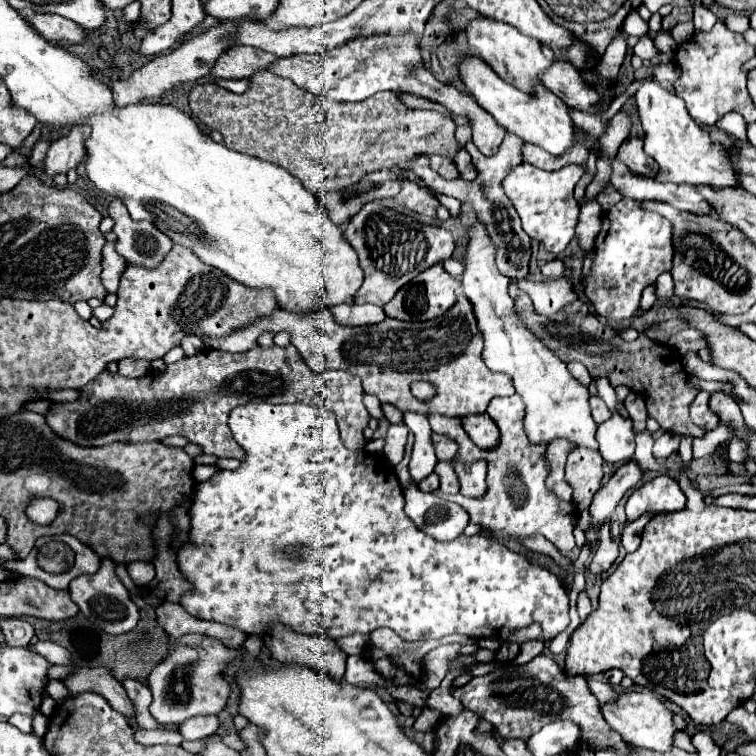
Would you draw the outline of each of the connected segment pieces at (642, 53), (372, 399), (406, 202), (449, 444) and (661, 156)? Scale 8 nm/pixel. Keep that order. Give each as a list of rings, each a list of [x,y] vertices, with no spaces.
[[[648,36],[640,38],[640,40],[636,42],[636,46],[634,46],[634,54],[636,54],[638,58],[642,58],[642,60],[650,60],[650,58],[656,54],[654,42],[652,42]]]
[[[364,394],[364,406],[366,406],[366,410],[368,410],[368,414],[372,416],[372,418],[382,418],[384,414],[382,414],[382,408],[380,408],[380,400],[376,398],[376,396],[370,396],[370,394]]]
[[[402,180],[402,192],[396,196],[396,200],[408,210],[426,216],[436,216],[436,208],[440,206],[440,202],[432,194],[428,194],[424,188],[416,186],[410,180]]]
[[[432,434],[432,444],[434,444],[434,452],[438,456],[438,460],[452,460],[458,452],[458,444],[454,440],[450,440],[448,436],[442,434]]]
[[[642,80],[638,92],[636,92],[636,102],[638,102],[638,112],[640,112],[640,120],[642,120],[642,128],[646,132],[644,136],[644,150],[648,156],[652,156],[660,170],[654,176],[658,182],[674,182],[674,184],[690,184],[690,186],[710,186],[714,190],[722,190],[722,188],[738,188],[738,170],[734,168],[734,164],[730,162],[730,154],[732,152],[740,152],[734,146],[724,146],[716,140],[710,138],[710,134],[698,126],[692,116],[686,112],[684,100],[678,98],[672,92],[666,92],[656,80]]]

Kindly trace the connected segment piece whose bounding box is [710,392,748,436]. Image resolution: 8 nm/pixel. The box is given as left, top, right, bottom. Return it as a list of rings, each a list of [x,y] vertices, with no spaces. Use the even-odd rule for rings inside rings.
[[[716,392],[716,394],[712,394],[712,398],[710,398],[710,408],[720,414],[722,422],[732,424],[732,426],[736,428],[736,436],[748,432],[748,430],[746,430],[746,424],[744,424],[744,418],[742,418],[742,414],[740,414],[740,408],[738,408],[738,404],[734,402],[734,398]]]

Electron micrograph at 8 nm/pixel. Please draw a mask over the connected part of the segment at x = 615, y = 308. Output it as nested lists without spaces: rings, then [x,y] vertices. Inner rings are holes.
[[[622,198],[616,206],[602,212],[602,230],[596,240],[596,256],[592,262],[592,270],[586,280],[584,294],[594,304],[596,312],[600,316],[606,316],[610,320],[622,320],[632,318],[634,310],[638,308],[642,290],[646,286],[652,286],[656,278],[662,272],[672,270],[672,256],[674,256],[674,244],[672,244],[672,224],[658,212],[644,210],[636,200]]]

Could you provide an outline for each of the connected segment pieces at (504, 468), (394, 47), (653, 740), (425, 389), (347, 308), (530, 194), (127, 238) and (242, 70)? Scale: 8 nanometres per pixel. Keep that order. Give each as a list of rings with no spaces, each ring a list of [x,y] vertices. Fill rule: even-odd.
[[[518,394],[510,398],[494,398],[488,406],[488,416],[496,422],[500,430],[500,438],[494,446],[494,450],[480,450],[480,458],[488,464],[488,492],[474,500],[466,498],[462,494],[438,494],[448,502],[458,502],[468,514],[470,522],[488,526],[498,538],[522,538],[532,534],[542,534],[548,538],[560,552],[570,552],[574,544],[572,528],[576,524],[574,504],[572,502],[560,502],[548,488],[546,488],[546,476],[550,466],[546,464],[546,444],[530,444],[522,416],[524,416],[524,404]]]
[[[356,36],[344,46],[338,46],[322,56],[316,54],[298,54],[288,58],[278,58],[270,72],[290,78],[294,84],[298,84],[304,90],[310,90],[318,96],[326,96],[332,100],[344,100],[344,102],[360,102],[376,92],[390,90],[398,94],[414,94],[422,96],[434,102],[440,102],[450,112],[466,114],[472,122],[472,138],[476,148],[484,156],[492,156],[498,152],[502,138],[506,130],[496,124],[496,120],[486,114],[472,96],[456,90],[454,86],[446,86],[442,82],[436,82],[432,74],[424,68],[422,56],[420,56],[420,38],[418,36]]]
[[[652,690],[624,692],[614,704],[602,704],[602,714],[610,728],[616,730],[632,746],[656,752],[668,752],[674,748],[674,736],[678,730],[674,726],[672,712]]]
[[[418,380],[418,382],[412,386],[412,394],[414,394],[414,398],[418,398],[418,400],[430,400],[430,398],[434,398],[434,388],[432,388],[430,382]]]
[[[338,304],[334,308],[328,308],[334,316],[334,320],[338,320],[338,324],[354,328],[354,326],[370,326],[370,324],[378,324],[386,318],[384,310],[380,306],[374,304]]]
[[[522,162],[518,164],[504,180],[504,192],[514,202],[518,216],[522,220],[522,228],[526,234],[546,246],[546,250],[554,256],[566,250],[566,246],[575,236],[575,228],[578,223],[578,212],[580,206],[574,197],[576,183],[582,177],[584,169],[580,165],[570,164],[562,170],[548,172],[542,168],[536,168],[534,164]],[[570,206],[570,216],[568,216]]]
[[[120,200],[110,202],[108,216],[116,222],[112,228],[118,236],[116,252],[126,264],[156,268],[170,252],[172,240],[150,222],[134,222]]]
[[[236,46],[224,52],[216,60],[212,68],[212,76],[232,78],[232,80],[252,78],[258,70],[266,70],[272,64],[272,60],[276,60],[276,56],[266,50],[254,46]]]

